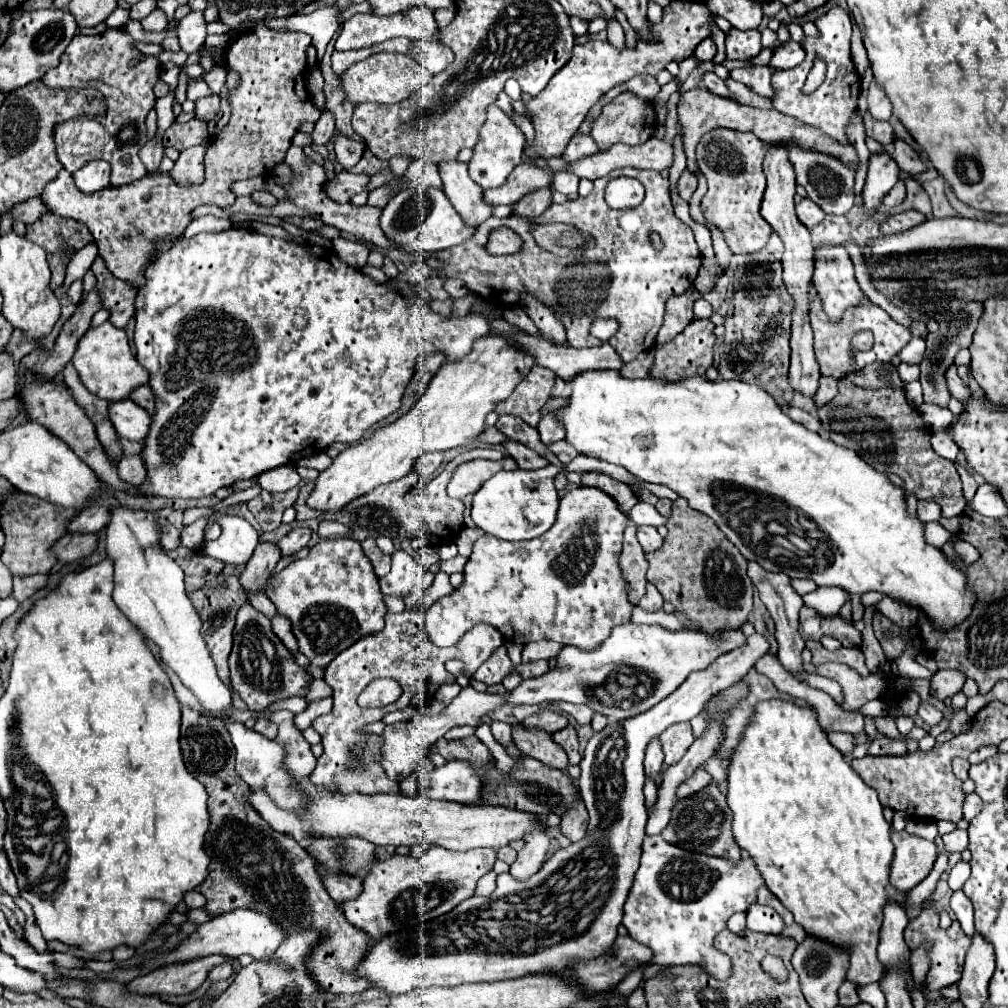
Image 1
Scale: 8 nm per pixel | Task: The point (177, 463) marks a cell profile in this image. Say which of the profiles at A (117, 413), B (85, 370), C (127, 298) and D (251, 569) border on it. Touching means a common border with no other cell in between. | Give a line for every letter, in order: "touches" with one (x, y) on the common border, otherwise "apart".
A: touches (148, 429)
B: touches (142, 367)
C: touches (134, 304)
D: apart

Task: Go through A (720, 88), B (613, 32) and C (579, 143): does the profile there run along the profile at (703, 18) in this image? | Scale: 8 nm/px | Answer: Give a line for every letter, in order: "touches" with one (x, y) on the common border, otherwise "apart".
A: apart
B: touches (614, 46)
C: touches (568, 142)

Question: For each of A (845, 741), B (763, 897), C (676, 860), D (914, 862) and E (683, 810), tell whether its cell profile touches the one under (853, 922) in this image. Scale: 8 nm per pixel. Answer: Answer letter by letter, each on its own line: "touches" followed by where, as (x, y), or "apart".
A: touches (834, 746)
B: touches (780, 902)
C: touches (757, 869)
D: touches (891, 865)
E: touches (731, 822)

